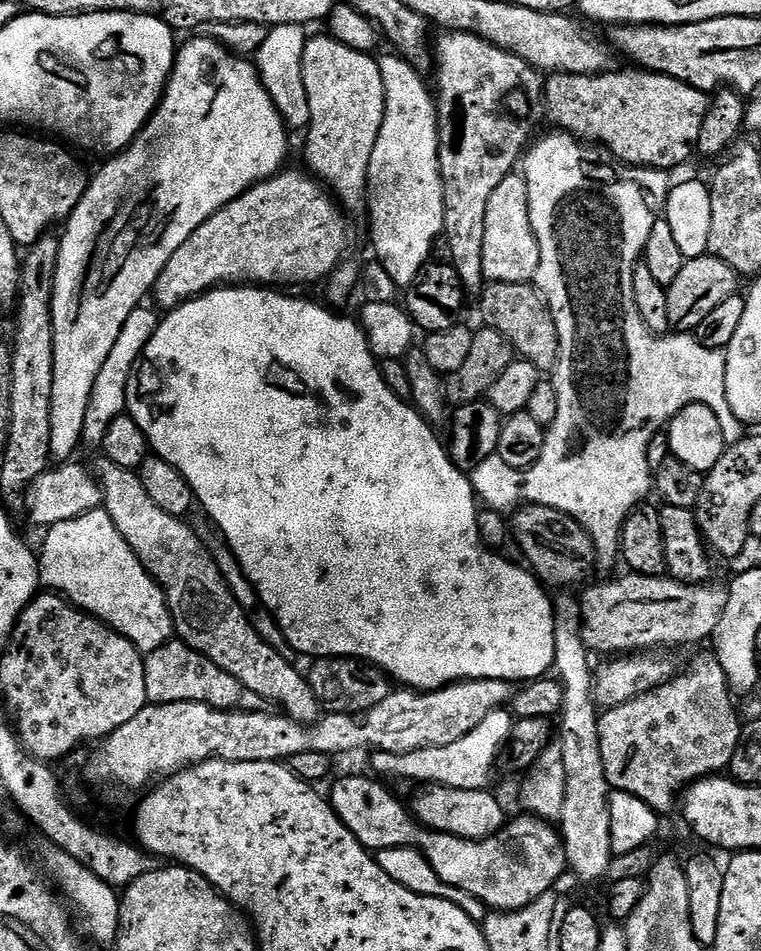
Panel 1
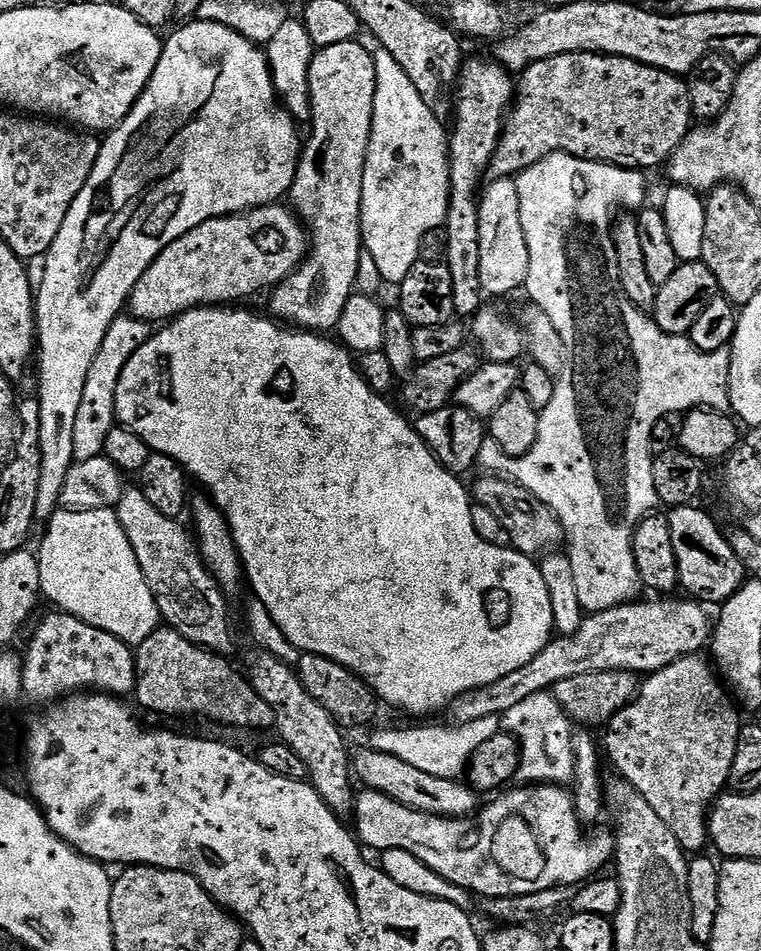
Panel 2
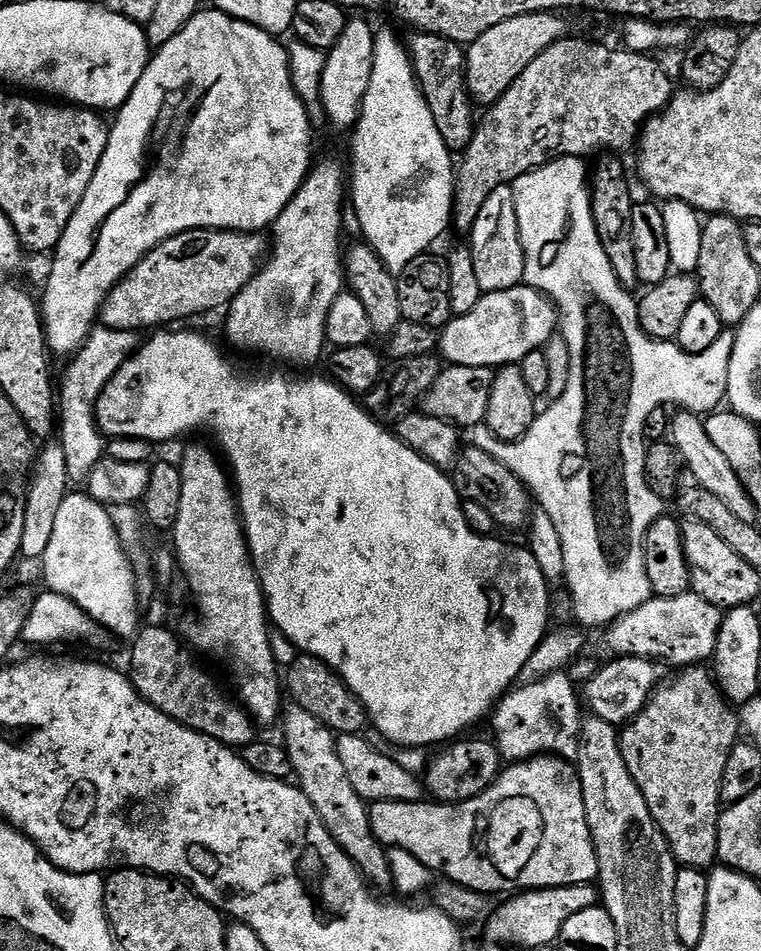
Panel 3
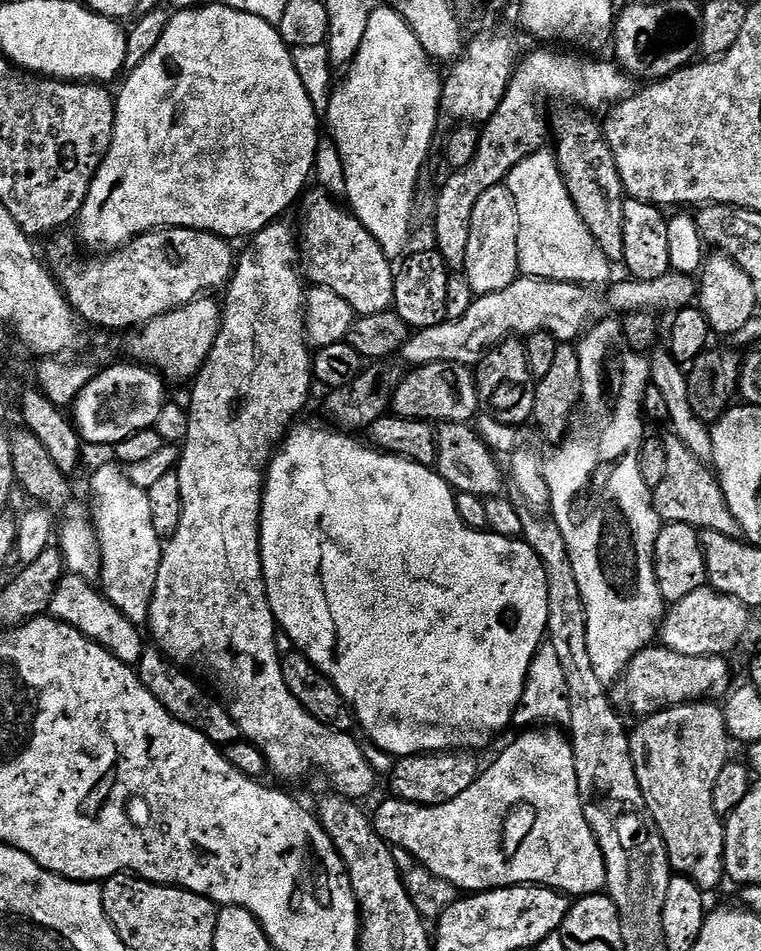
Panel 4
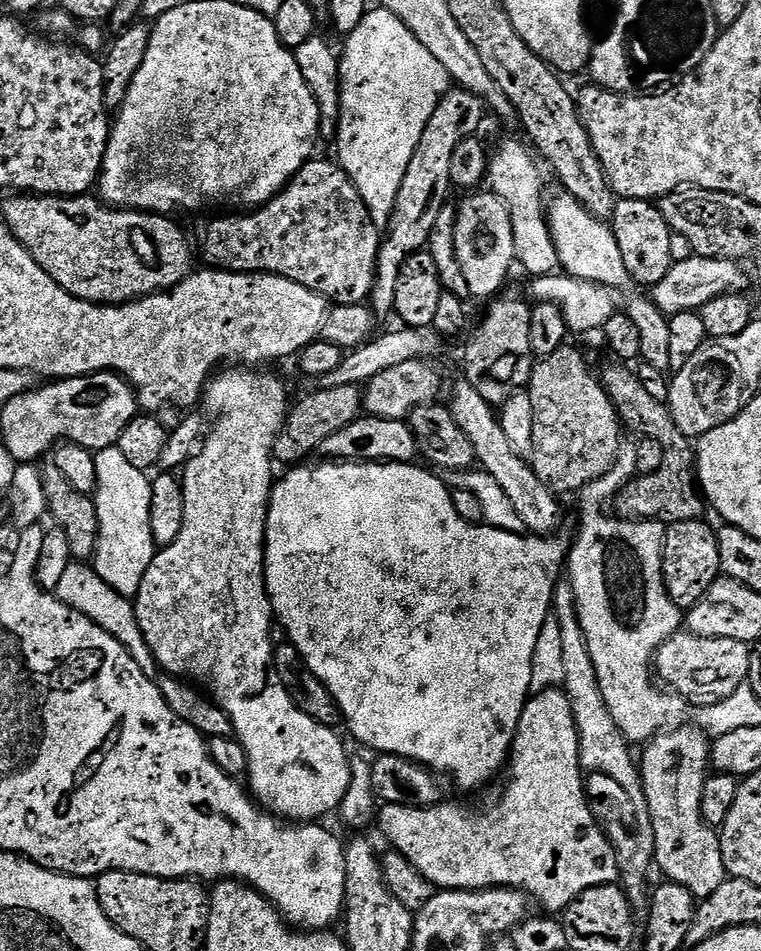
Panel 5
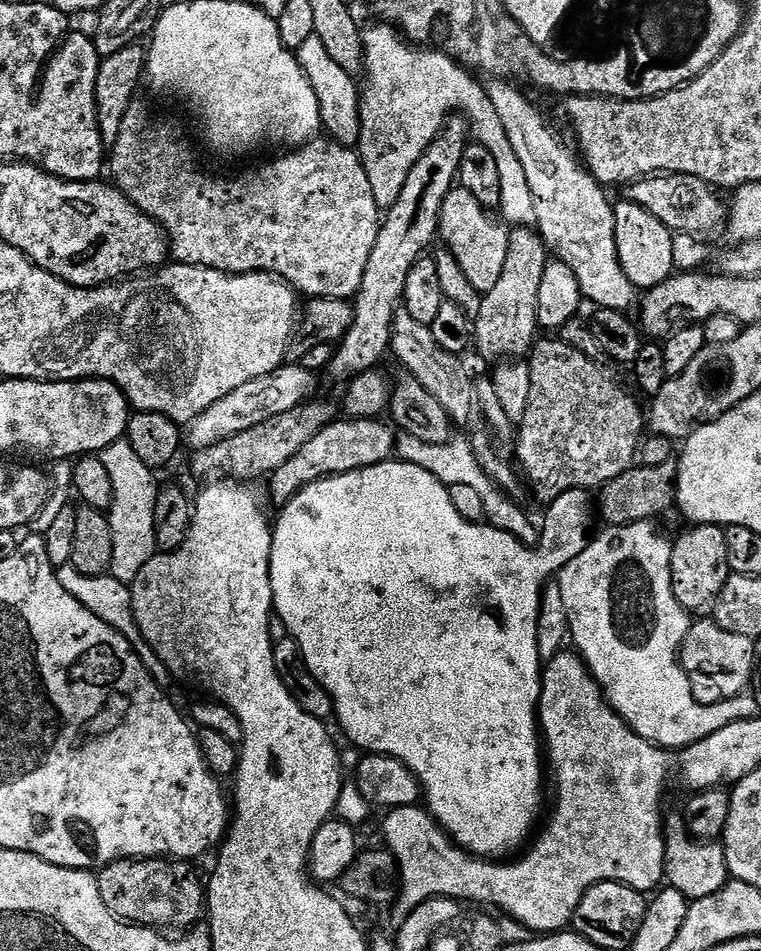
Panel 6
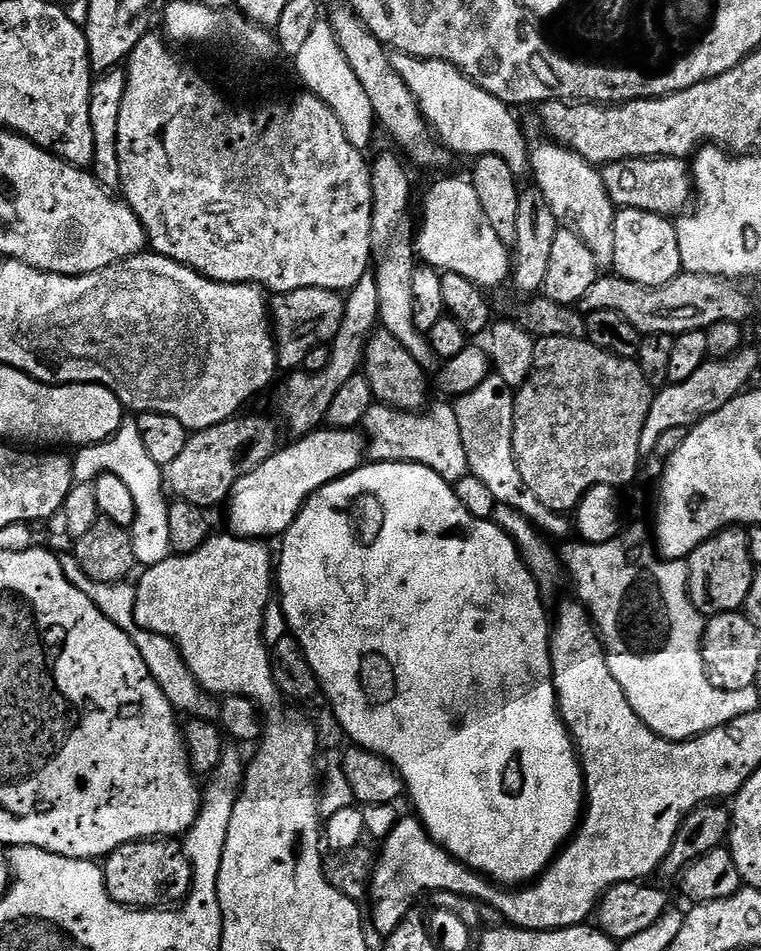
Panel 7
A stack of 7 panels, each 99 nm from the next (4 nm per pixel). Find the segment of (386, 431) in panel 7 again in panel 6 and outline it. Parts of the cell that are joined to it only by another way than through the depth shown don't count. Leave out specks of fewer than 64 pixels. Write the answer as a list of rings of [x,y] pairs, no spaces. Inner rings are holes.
[[[404,434],[397,439],[395,455],[403,463],[413,464],[434,474],[434,478],[438,478],[445,486],[471,486],[473,490],[478,490],[478,494],[482,497],[487,523],[493,528],[518,538],[524,544],[529,546],[539,544],[541,529],[537,525],[535,528],[531,518],[511,500],[512,496],[492,480],[489,469],[484,464],[480,465],[475,450],[466,441],[454,438],[448,444],[435,444],[434,442],[422,442],[419,438]]]

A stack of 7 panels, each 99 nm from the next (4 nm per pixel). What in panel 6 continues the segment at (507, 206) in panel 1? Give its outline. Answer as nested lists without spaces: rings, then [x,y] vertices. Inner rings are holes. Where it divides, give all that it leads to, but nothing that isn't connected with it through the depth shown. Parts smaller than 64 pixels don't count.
[[[453,187],[442,206],[438,233],[439,239],[444,239],[443,247],[452,253],[456,267],[463,270],[469,285],[481,294],[493,290],[499,282],[508,252],[505,225],[500,222],[495,224],[488,216],[491,216],[489,209],[480,205],[470,190]]]

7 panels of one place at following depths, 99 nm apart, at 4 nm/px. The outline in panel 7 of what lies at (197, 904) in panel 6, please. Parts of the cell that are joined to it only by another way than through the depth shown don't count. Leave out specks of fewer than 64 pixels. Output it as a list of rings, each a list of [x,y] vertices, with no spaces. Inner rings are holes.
[[[168,838],[159,840],[137,840],[134,844],[123,844],[108,856],[103,857],[104,888],[108,891],[107,899],[123,908],[133,910],[152,910],[168,892],[172,879],[186,868],[179,843]]]

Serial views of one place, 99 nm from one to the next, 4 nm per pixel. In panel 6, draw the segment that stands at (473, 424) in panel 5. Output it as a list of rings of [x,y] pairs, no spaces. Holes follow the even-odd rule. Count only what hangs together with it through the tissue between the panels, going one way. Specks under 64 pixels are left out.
[[[402,306],[396,309],[396,317],[392,323],[392,346],[391,355],[400,359],[403,371],[413,376],[438,402],[442,402],[442,410],[453,422],[457,429],[468,428],[477,419],[481,419],[479,398],[476,396],[477,381],[464,369],[464,364],[459,355],[454,352],[442,350],[438,342],[434,342],[434,334],[429,325],[417,322],[410,318],[408,311]]]

